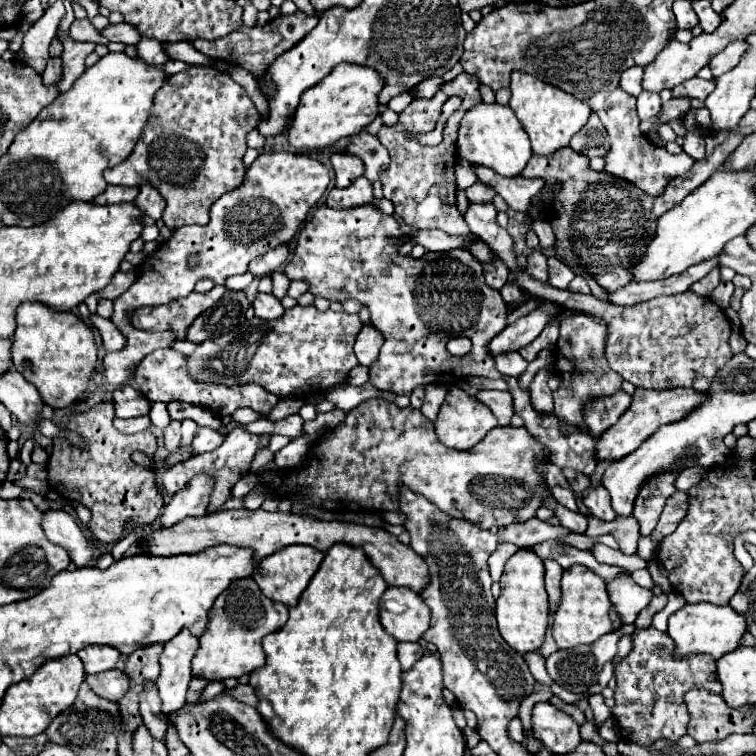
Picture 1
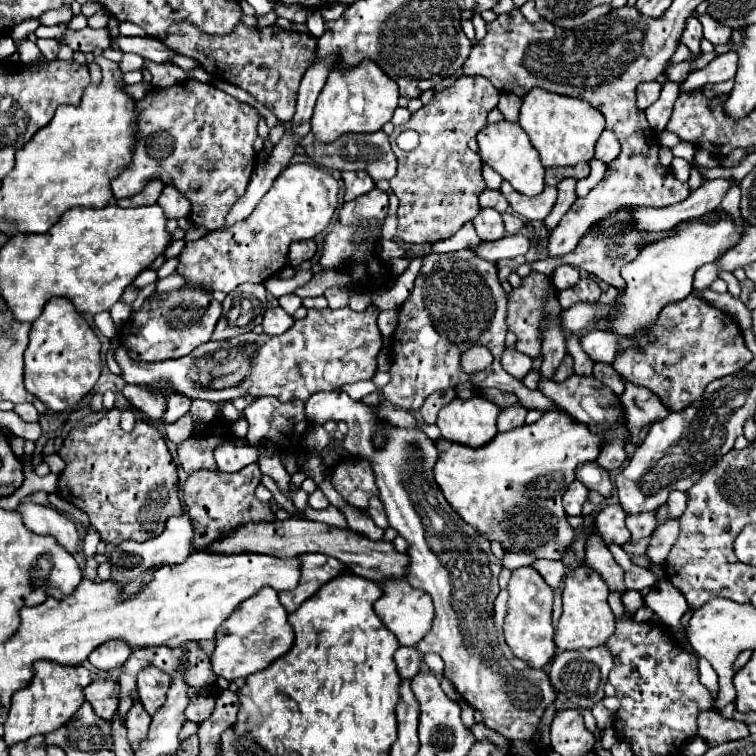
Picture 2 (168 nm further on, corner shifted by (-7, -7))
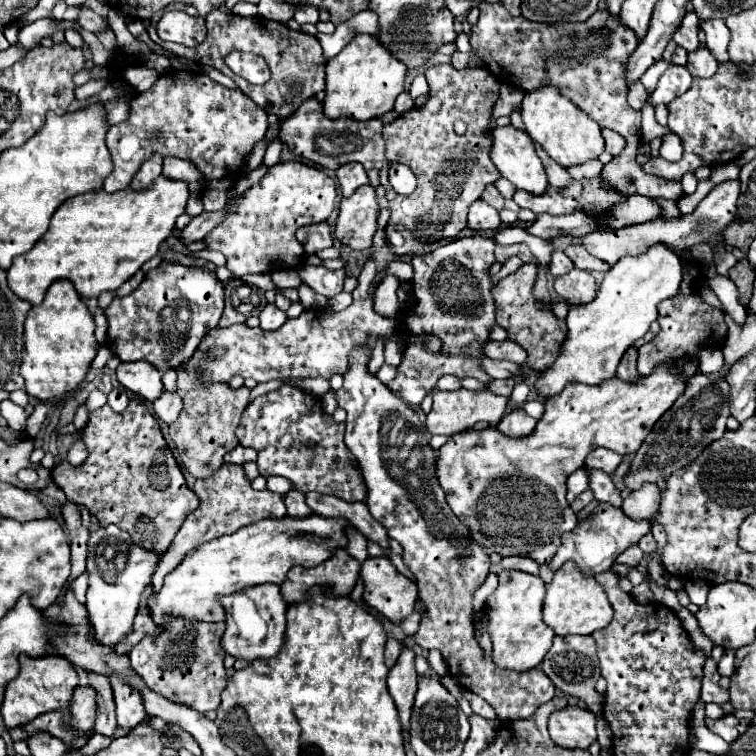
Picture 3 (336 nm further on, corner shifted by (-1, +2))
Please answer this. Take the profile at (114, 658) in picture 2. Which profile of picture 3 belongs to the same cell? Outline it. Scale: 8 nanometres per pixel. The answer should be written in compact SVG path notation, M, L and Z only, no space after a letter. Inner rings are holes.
M116 525L98 527L88 539L88 565L90 581L86 593L86 609L94 627L94 639L100 645L116 647L128 633L132 633L132 621L138 611L142 591L152 583L154 569L162 557L154 551L134 545L132 537Z

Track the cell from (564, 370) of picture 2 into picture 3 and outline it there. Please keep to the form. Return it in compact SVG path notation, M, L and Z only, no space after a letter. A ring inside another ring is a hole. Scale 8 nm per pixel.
M522 265L516 273L504 277L494 285L492 295L496 301L496 323L508 331L508 339L522 345L528 353L528 367L534 371L546 371L558 359L560 347L566 341L566 325L558 321L550 309L540 309L532 295L536 281L536 265Z

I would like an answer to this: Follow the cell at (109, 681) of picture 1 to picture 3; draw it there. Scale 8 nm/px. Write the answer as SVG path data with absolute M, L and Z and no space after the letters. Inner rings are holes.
M90 685L76 687L74 697L70 701L70 713L72 713L72 725L80 731L92 731L94 719L96 719L96 701L94 701L94 689Z

